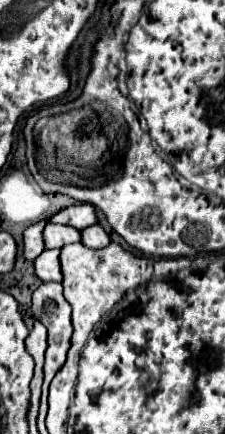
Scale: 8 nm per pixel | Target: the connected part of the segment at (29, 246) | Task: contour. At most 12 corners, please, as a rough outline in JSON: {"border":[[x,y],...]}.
{"border":[[46,222],[24,230],[24,258],[34,260],[44,250]]}

